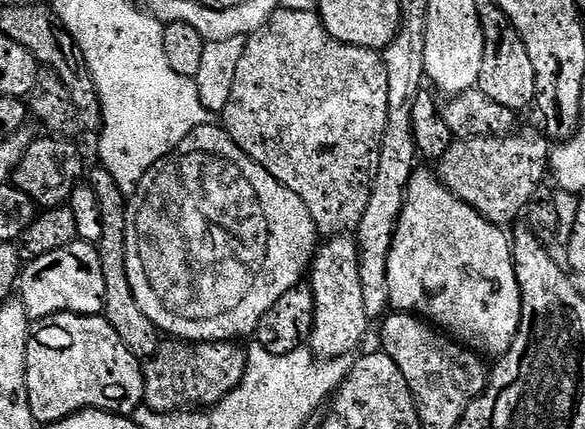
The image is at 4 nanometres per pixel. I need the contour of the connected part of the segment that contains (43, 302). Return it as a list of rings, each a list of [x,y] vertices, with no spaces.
[[[76,241],[30,260],[19,272],[17,299],[31,321],[66,311],[74,315],[103,315],[107,294],[98,246]]]

